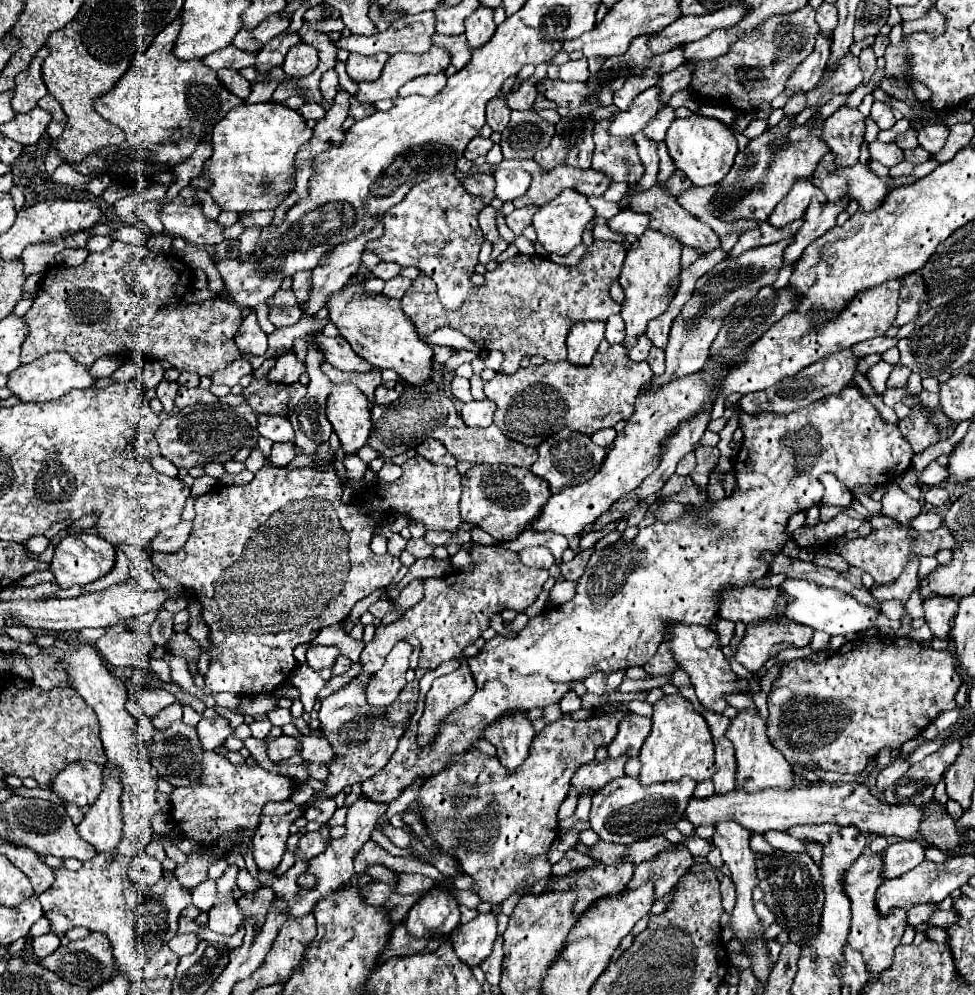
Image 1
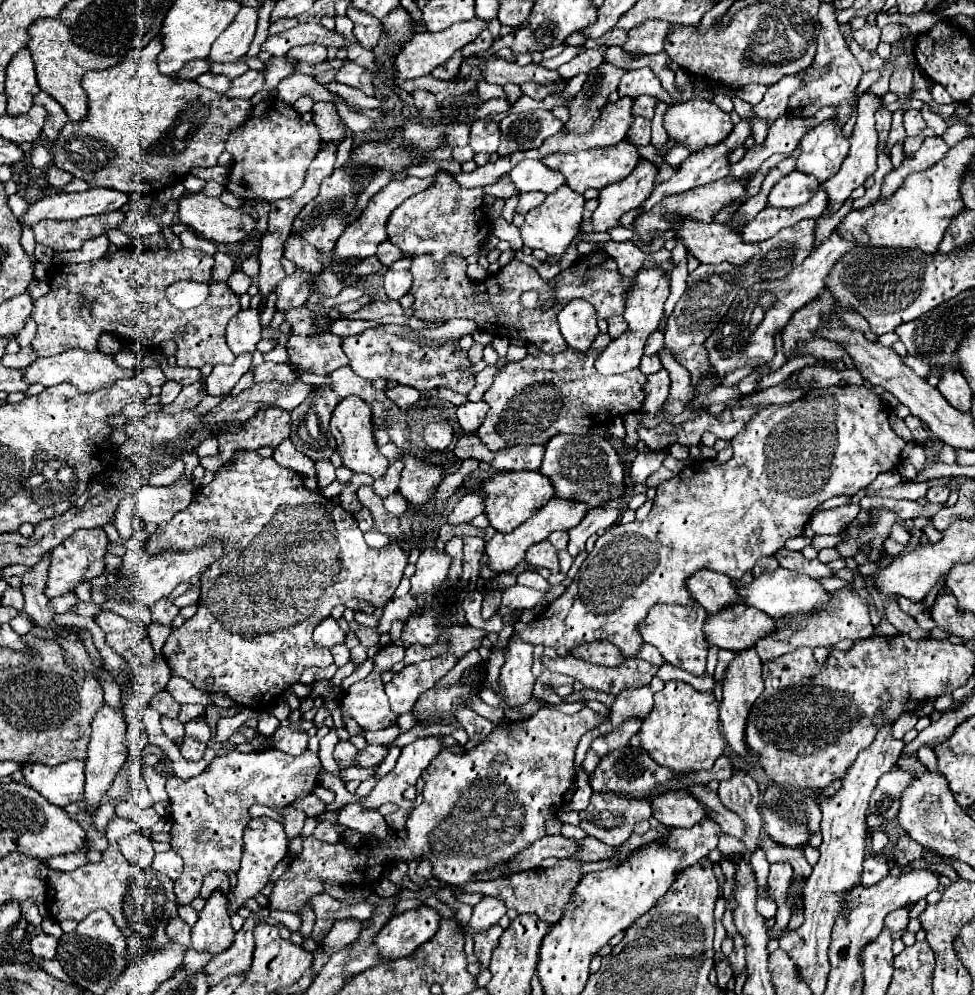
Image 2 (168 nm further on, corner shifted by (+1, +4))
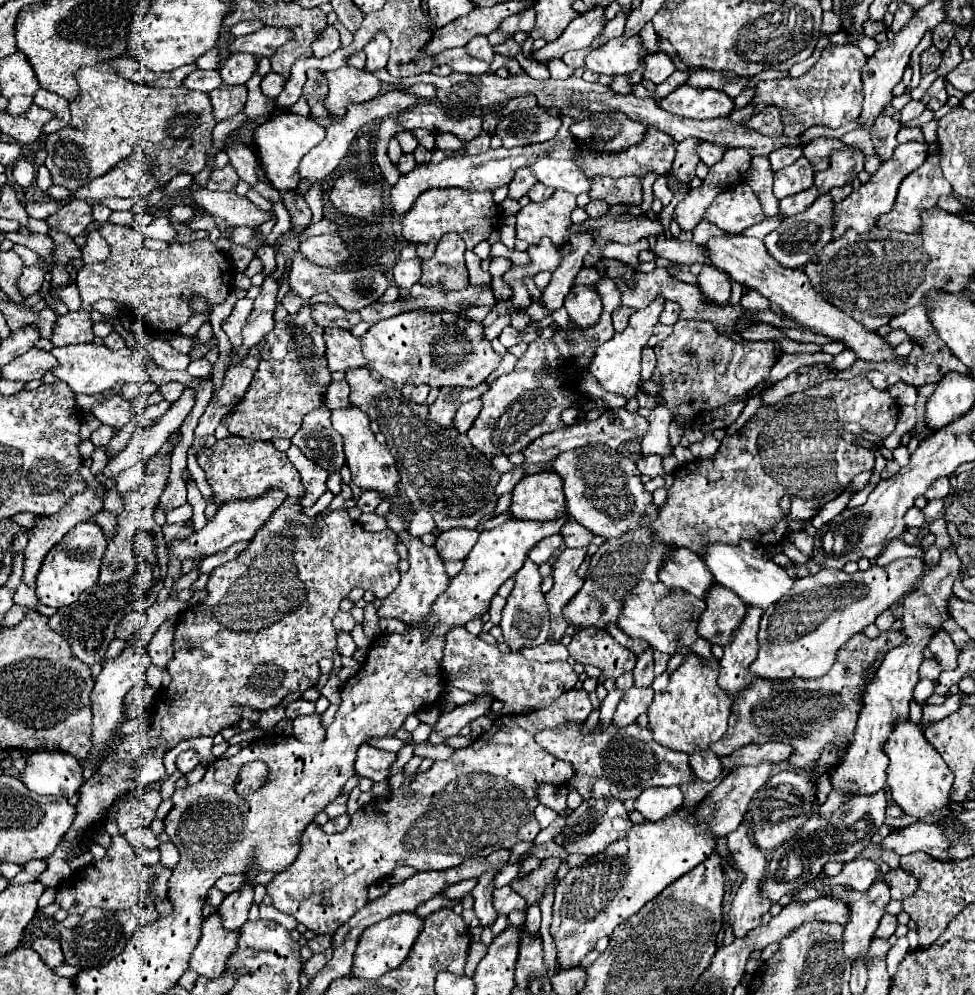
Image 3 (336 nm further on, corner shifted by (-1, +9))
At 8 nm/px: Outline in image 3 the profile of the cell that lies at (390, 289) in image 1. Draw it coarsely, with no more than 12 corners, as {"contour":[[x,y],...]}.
{"contour":[[420,258],[398,262],[392,270],[398,288],[420,280]]}

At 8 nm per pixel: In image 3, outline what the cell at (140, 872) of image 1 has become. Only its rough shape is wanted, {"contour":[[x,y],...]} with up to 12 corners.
{"contour":[[148,826],[126,832],[132,848],[154,850],[160,844]]}

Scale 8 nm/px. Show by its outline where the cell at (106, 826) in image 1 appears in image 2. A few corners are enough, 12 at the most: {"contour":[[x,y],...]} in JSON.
{"contour":[[102,703],[90,725],[88,807],[126,761],[122,713]]}

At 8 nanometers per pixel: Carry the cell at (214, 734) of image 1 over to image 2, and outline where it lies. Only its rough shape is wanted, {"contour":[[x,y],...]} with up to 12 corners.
{"contour":[[192,737],[180,745],[186,761],[200,761],[206,745]]}

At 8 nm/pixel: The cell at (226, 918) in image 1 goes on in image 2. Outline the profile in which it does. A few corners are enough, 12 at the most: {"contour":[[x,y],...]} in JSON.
{"contour":[[212,893],[192,947],[218,955],[234,943],[228,897]]}

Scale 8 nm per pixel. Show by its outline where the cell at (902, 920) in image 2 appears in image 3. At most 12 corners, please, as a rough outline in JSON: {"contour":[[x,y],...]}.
{"contour":[[884,914],[874,936],[890,938],[898,926],[896,916]]}

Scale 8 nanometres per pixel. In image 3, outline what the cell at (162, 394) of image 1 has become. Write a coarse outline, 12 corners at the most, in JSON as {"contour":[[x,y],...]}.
{"contour":[[180,382],[160,386],[160,394],[168,402],[176,402],[184,386]]}

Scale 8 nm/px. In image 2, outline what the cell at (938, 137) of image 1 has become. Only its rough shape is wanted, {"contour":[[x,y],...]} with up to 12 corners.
{"contour":[[916,109],[906,111],[904,129],[908,137],[926,129],[926,121]]}

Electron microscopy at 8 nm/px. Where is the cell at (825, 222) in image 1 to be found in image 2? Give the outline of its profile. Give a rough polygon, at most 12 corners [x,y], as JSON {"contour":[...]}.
{"contour":[[858,97],[850,153],[822,183],[836,209],[876,171],[874,115],[884,103]]}

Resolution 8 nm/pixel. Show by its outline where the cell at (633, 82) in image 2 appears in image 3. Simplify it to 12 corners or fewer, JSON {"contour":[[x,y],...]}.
{"contour":[[666,52],[648,54],[642,78],[662,84],[676,70]]}

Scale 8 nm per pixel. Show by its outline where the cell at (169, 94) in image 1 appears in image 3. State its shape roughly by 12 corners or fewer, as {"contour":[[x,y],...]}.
{"contour":[[82,66],[54,114],[46,168],[74,192],[136,148],[158,184],[202,172],[208,94]]}

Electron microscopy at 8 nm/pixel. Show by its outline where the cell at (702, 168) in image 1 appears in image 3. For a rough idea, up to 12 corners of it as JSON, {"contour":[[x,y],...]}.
{"contour":[[680,86],[660,106],[676,116],[728,118],[734,102],[718,90]]}

